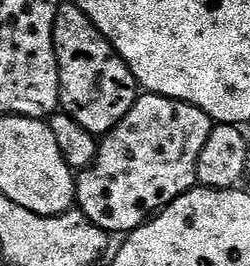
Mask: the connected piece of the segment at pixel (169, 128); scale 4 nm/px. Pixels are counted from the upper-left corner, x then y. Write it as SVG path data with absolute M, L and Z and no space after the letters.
M139 95L132 110L128 110L123 120L101 137L96 158L87 168L77 173L77 211L83 212L93 224L100 226L107 234L135 232L151 216L198 184L200 150L204 150L204 142L208 142L208 134L212 134L214 125L215 121L196 106L167 96Z

